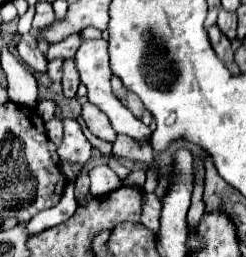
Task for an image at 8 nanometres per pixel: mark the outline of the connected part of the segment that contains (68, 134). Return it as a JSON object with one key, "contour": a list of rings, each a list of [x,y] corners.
{"contour":[[[63,117],[63,129],[65,129],[65,139],[59,145],[59,157],[73,161],[73,163],[87,163],[91,157],[91,143],[81,131],[81,125],[75,119]]]}

